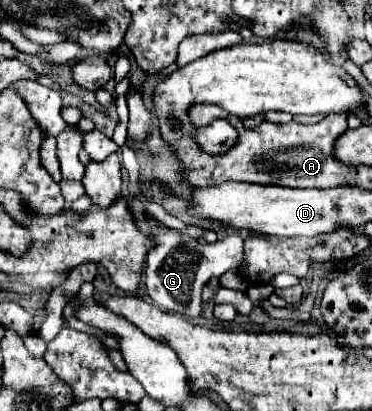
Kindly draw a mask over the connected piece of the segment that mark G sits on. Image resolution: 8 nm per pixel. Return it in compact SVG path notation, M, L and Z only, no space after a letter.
M147 215L147 221L157 231L157 237L155 237L157 245L147 255L147 269L145 269L147 295L153 299L153 303L159 309L167 313L179 313L189 319L201 317L205 313L203 297L201 297L203 285L215 275L223 275L229 269L239 269L241 261L245 259L243 239L239 235L229 235L215 243L199 243L189 235L161 229L149 215Z

